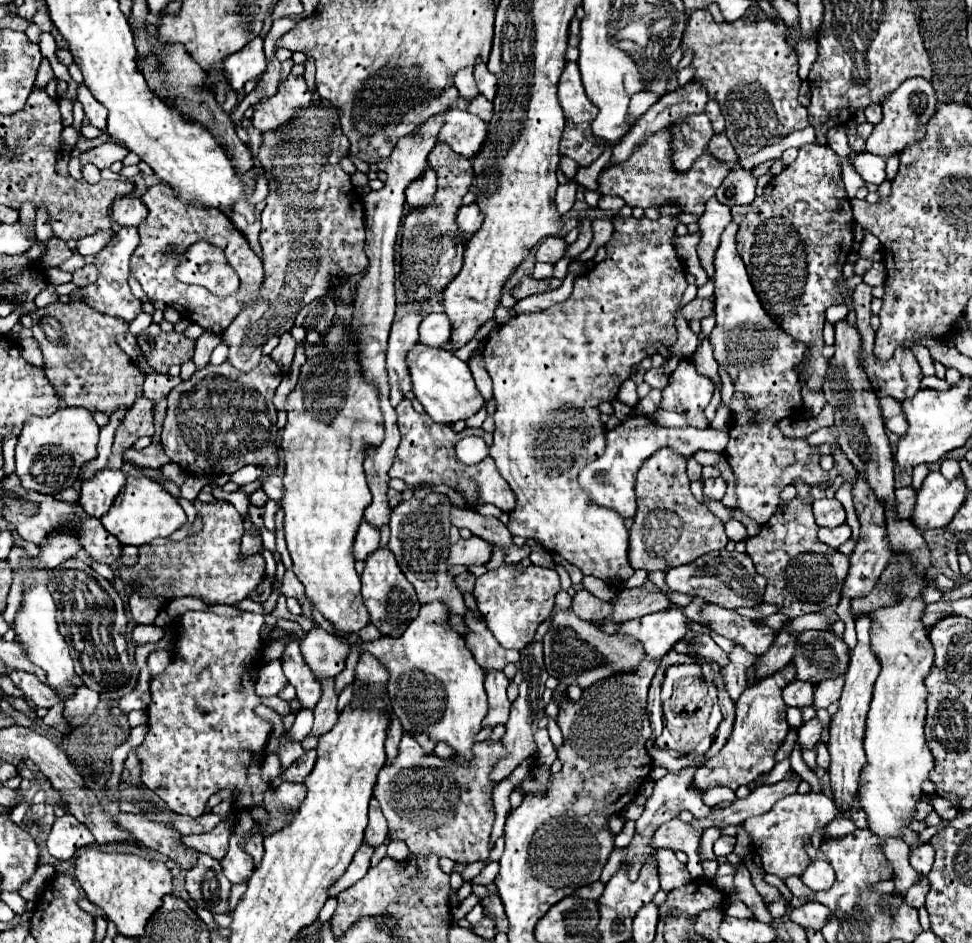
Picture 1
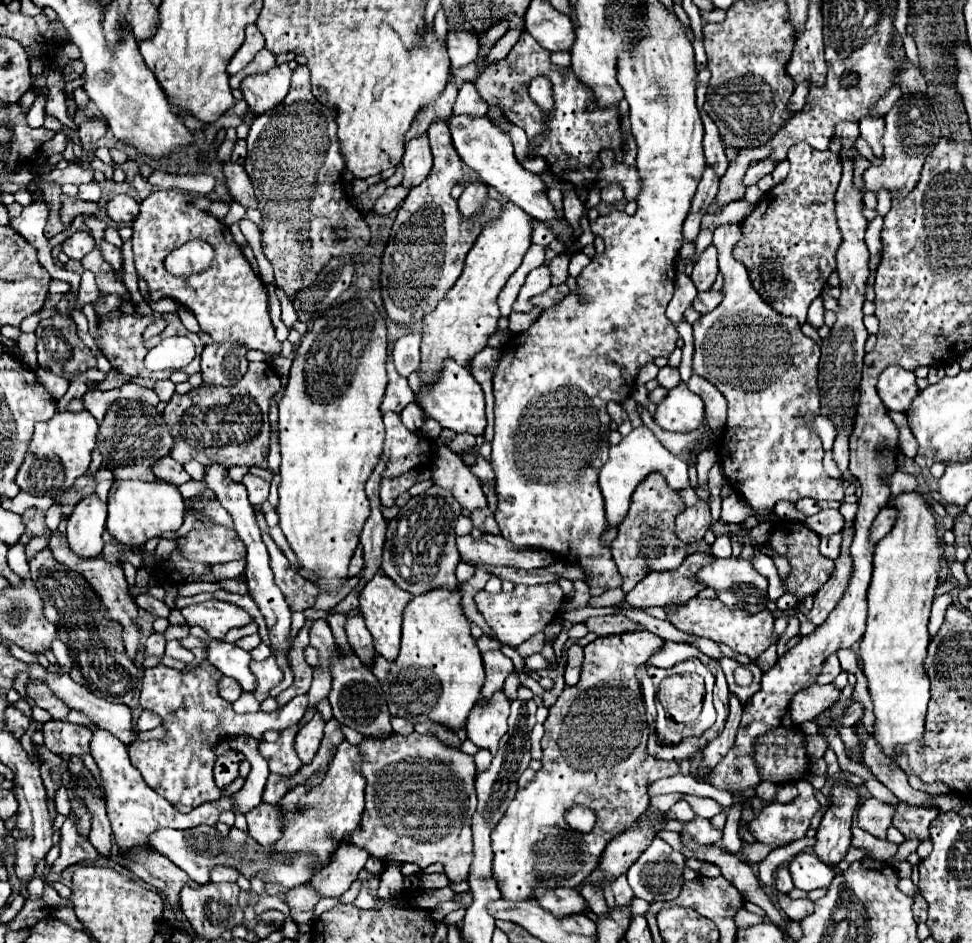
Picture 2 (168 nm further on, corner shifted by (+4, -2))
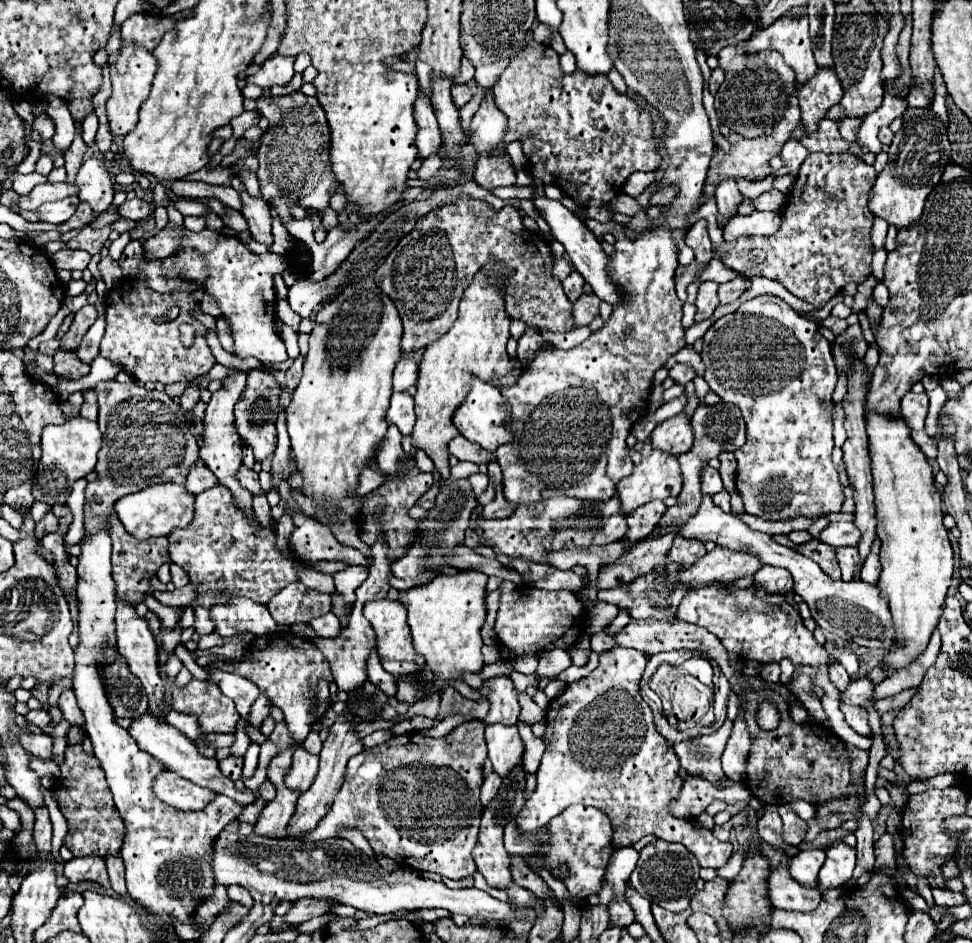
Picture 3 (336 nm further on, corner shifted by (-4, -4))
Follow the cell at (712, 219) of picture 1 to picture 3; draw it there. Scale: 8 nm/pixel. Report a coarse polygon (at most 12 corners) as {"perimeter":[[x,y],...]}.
{"perimeter":[[703,282],[695,322],[711,318],[719,304],[715,282]]}

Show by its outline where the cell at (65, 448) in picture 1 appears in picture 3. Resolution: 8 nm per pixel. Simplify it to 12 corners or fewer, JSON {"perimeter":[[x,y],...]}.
{"perimeter":[[71,418],[41,432],[33,496],[65,504],[95,470],[97,422]]}

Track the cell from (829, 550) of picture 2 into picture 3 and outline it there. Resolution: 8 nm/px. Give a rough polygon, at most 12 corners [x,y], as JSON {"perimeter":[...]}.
{"perimeter":[[857,548],[837,550],[843,582],[851,582],[859,564]]}

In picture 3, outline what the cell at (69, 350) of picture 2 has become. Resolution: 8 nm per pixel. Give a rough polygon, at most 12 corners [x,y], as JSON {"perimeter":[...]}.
{"perimeter":[[57,350],[55,374],[61,378],[81,378],[89,366],[77,354]]}

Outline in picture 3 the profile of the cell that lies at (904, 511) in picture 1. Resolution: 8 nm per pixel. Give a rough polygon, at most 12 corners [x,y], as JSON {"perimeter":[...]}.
{"perimeter":[[875,538],[861,568],[861,580],[877,584],[881,574],[879,544]]}

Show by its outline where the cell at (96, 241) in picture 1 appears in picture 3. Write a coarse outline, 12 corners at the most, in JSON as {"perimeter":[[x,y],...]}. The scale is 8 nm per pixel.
{"perimeter":[[83,250],[53,254],[57,270],[85,270],[91,256]]}

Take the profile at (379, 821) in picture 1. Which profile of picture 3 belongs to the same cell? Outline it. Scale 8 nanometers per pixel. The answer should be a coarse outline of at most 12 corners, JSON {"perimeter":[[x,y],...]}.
{"perimeter":[[313,898],[293,902],[283,916],[287,926],[299,926],[327,914],[331,902]]}

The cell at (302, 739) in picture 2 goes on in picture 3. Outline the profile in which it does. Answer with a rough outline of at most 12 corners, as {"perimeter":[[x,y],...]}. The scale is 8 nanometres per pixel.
{"perimeter":[[303,746],[293,752],[285,776],[289,790],[303,794],[319,770],[319,756]]}

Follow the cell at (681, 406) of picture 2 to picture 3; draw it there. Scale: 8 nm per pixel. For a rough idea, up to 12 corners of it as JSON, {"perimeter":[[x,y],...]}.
{"perimeter":[[683,414],[661,422],[651,434],[653,448],[681,456],[693,446]]}

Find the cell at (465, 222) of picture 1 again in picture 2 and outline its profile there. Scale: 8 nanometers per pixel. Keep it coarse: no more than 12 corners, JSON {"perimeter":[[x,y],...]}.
{"perimeter":[[469,182],[459,198],[465,220],[483,212],[487,188]]}

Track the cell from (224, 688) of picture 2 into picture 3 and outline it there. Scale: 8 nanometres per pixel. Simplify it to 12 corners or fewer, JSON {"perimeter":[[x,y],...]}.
{"perimeter":[[205,670],[249,720],[259,696],[253,682],[223,670]]}

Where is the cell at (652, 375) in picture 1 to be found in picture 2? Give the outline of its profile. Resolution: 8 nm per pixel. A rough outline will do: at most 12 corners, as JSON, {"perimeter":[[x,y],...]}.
{"perimeter":[[671,366],[659,370],[657,380],[671,390],[681,382],[679,370]]}

